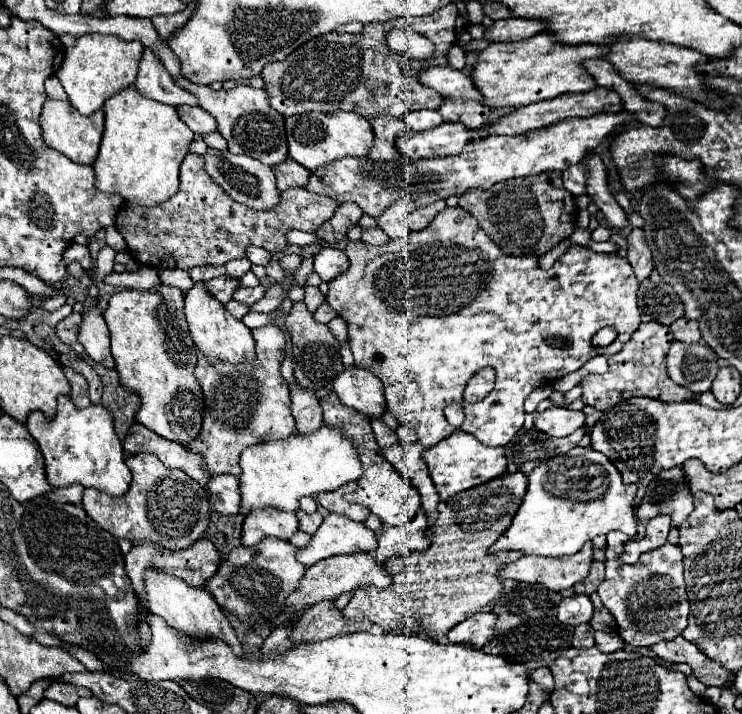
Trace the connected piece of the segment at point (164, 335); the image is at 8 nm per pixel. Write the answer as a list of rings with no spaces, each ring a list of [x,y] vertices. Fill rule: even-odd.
[[[160,285],[158,289],[124,289],[112,295],[104,311],[112,335],[112,355],[120,383],[140,395],[142,407],[136,421],[164,439],[188,445],[202,427],[202,389],[194,377],[196,345],[190,337],[182,309],[184,293],[178,287]]]

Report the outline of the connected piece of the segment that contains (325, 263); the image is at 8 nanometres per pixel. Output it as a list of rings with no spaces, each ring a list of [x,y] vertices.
[[[324,247],[314,257],[314,271],[322,277],[322,281],[330,281],[348,269],[348,257],[344,251],[336,247]]]

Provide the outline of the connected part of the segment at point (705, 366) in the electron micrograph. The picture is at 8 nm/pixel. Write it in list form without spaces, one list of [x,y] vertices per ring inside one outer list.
[[[672,341],[666,355],[666,369],[674,383],[690,389],[692,393],[710,391],[716,377],[716,353],[706,343],[680,343]]]

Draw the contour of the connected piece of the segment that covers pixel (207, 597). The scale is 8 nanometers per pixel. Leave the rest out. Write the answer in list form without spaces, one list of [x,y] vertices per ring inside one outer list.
[[[146,569],[146,605],[152,613],[156,613],[158,617],[162,617],[170,627],[178,629],[182,635],[186,637],[218,637],[222,641],[226,641],[234,653],[242,655],[242,645],[236,639],[236,633],[230,625],[230,621],[226,619],[226,615],[222,613],[222,609],[218,607],[218,603],[212,599],[210,593],[206,593],[206,589],[194,589],[190,585],[186,585],[182,579],[170,575],[170,573],[162,573],[160,569]]]

